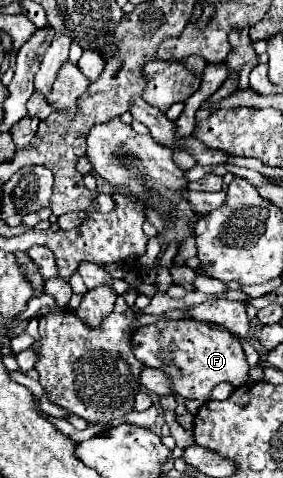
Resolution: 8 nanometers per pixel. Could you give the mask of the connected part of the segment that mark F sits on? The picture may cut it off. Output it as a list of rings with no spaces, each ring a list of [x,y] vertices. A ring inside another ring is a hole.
[[[158,320],[156,324],[140,326],[134,332],[132,348],[134,348],[134,356],[140,362],[144,362],[150,368],[160,368],[172,378],[172,388],[176,390],[178,396],[182,396],[186,400],[198,400],[200,404],[210,400],[212,388],[220,382],[230,382],[232,386],[242,386],[248,380],[250,364],[244,356],[244,350],[242,350],[242,344],[238,342],[238,338],[234,338],[228,330],[218,330],[208,324],[184,322],[184,320]]]

